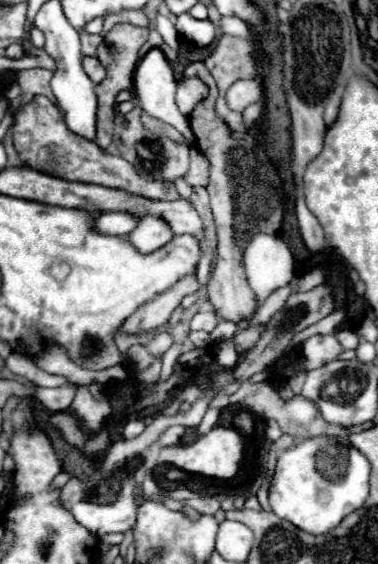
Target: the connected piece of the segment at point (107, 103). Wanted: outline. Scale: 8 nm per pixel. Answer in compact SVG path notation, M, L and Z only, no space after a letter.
M119 23L115 25L103 39L103 43L97 47L97 59L101 61L101 65L107 69L107 77L95 85L95 93L99 99L99 107L97 107L97 135L95 135L95 143L101 149L107 149L111 143L111 135L113 135L113 119L115 119L115 97L119 91L123 89L131 89L133 87L133 71L135 65L139 61L139 49L141 45L147 41L147 29L143 27L135 27L129 23Z

